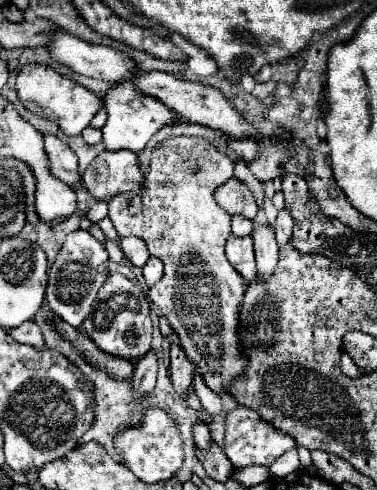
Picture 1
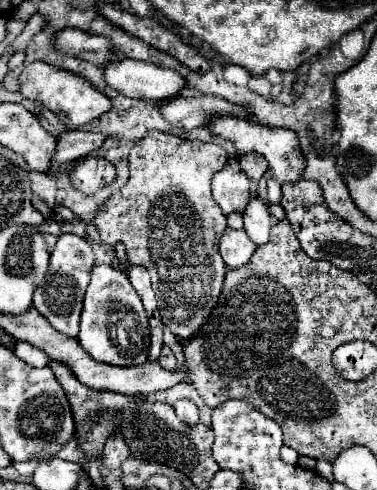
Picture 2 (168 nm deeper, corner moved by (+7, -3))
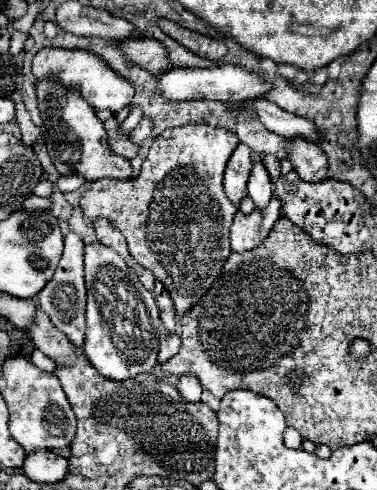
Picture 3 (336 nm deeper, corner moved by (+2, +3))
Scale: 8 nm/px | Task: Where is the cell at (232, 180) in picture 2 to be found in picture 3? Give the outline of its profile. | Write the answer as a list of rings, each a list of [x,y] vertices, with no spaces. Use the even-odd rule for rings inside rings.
[[[239,144],[227,162],[223,180],[225,194],[233,204],[239,204],[247,196],[247,180],[251,168],[253,168],[251,150],[245,144]]]

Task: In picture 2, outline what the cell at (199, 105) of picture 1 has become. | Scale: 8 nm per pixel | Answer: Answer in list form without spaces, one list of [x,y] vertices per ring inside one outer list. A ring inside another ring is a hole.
[[[220,118],[220,120],[212,122],[208,128],[216,136],[222,136],[222,138],[234,142],[240,154],[246,154],[246,152],[262,154],[268,160],[270,170],[272,170],[272,176],[276,180],[280,180],[280,182],[298,182],[300,180],[300,176],[304,172],[304,162],[306,160],[304,160],[304,154],[300,150],[300,142],[298,142],[298,136],[294,134],[294,130],[260,126],[260,124],[242,120],[242,118]]]

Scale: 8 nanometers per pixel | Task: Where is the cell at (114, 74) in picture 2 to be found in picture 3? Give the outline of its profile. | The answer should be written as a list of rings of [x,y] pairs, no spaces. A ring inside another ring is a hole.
[[[225,64],[213,68],[169,68],[155,76],[157,90],[169,100],[219,100],[219,102],[245,102],[263,96],[271,84],[261,76],[251,74],[247,68]]]

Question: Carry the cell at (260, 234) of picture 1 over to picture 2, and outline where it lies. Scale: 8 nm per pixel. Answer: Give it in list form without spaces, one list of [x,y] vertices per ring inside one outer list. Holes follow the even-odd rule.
[[[250,198],[246,210],[244,210],[244,230],[260,246],[262,242],[268,242],[268,234],[272,228],[272,216],[268,212],[268,206],[260,198]]]

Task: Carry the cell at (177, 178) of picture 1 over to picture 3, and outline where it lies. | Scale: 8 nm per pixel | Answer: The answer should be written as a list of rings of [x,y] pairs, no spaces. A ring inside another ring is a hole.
[[[205,124],[167,128],[157,138],[153,138],[149,154],[141,164],[139,176],[129,180],[95,180],[91,182],[91,188],[81,196],[81,208],[85,216],[89,220],[107,218],[113,222],[113,228],[125,236],[131,256],[141,266],[151,270],[157,280],[161,280],[175,304],[177,314],[189,312],[189,308],[193,308],[193,304],[205,296],[231,254],[229,226],[233,222],[237,206],[229,202],[223,192],[223,170],[237,144],[237,136],[223,128],[211,128]]]

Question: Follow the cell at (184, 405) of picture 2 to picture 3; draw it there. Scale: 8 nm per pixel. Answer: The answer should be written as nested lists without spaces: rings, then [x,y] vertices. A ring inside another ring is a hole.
[[[181,376],[181,378],[179,378],[179,384],[177,384],[177,390],[179,390],[181,396],[183,396],[185,400],[189,400],[191,404],[199,404],[199,402],[201,402],[201,392],[203,392],[203,388],[201,388],[201,384],[197,382],[195,376]]]

